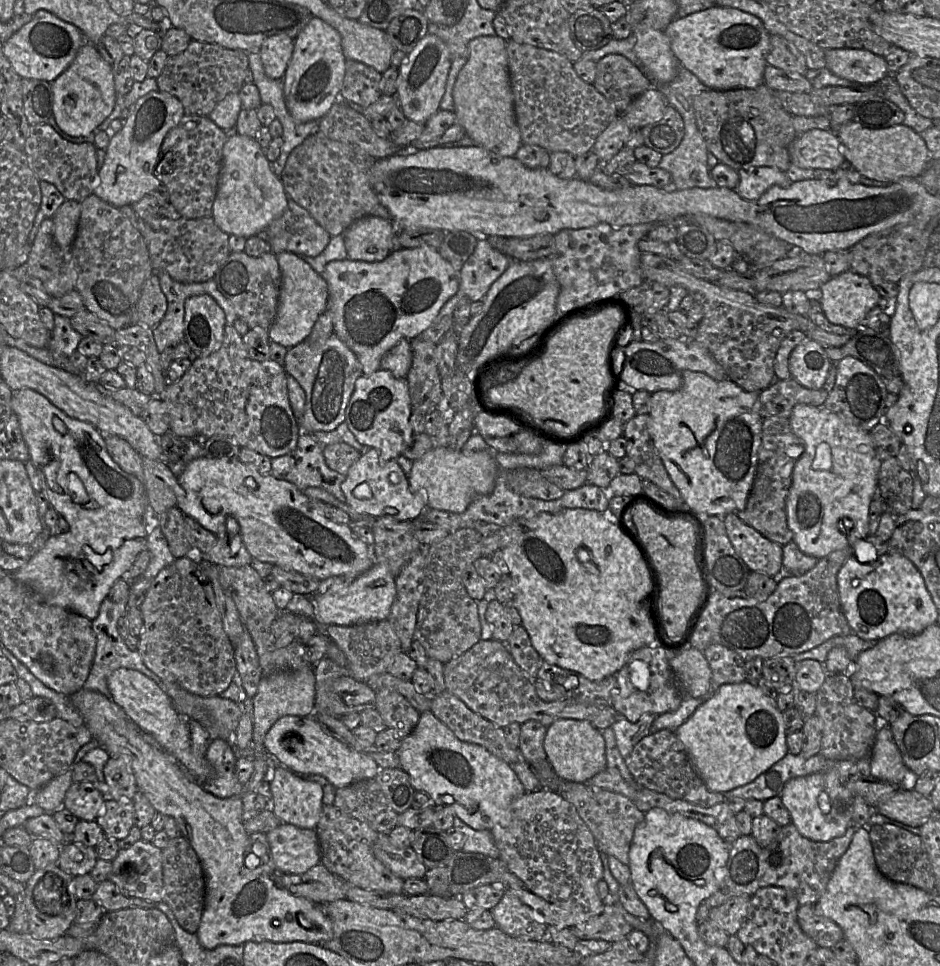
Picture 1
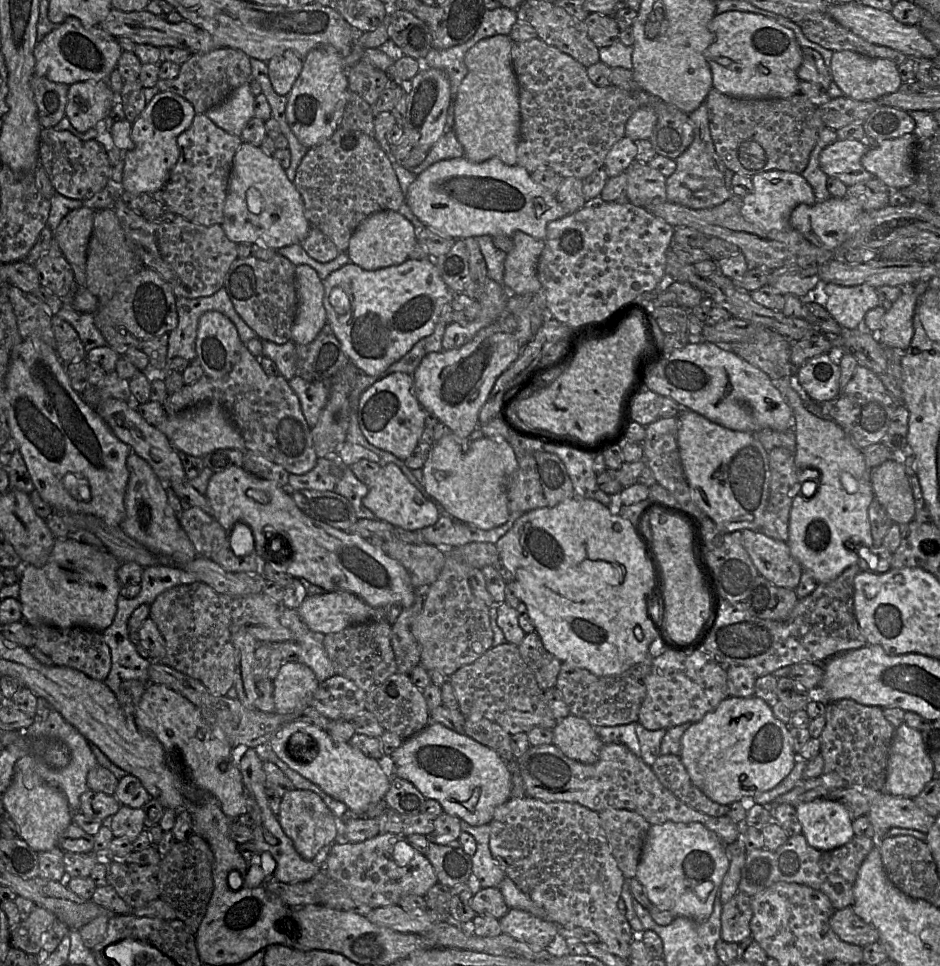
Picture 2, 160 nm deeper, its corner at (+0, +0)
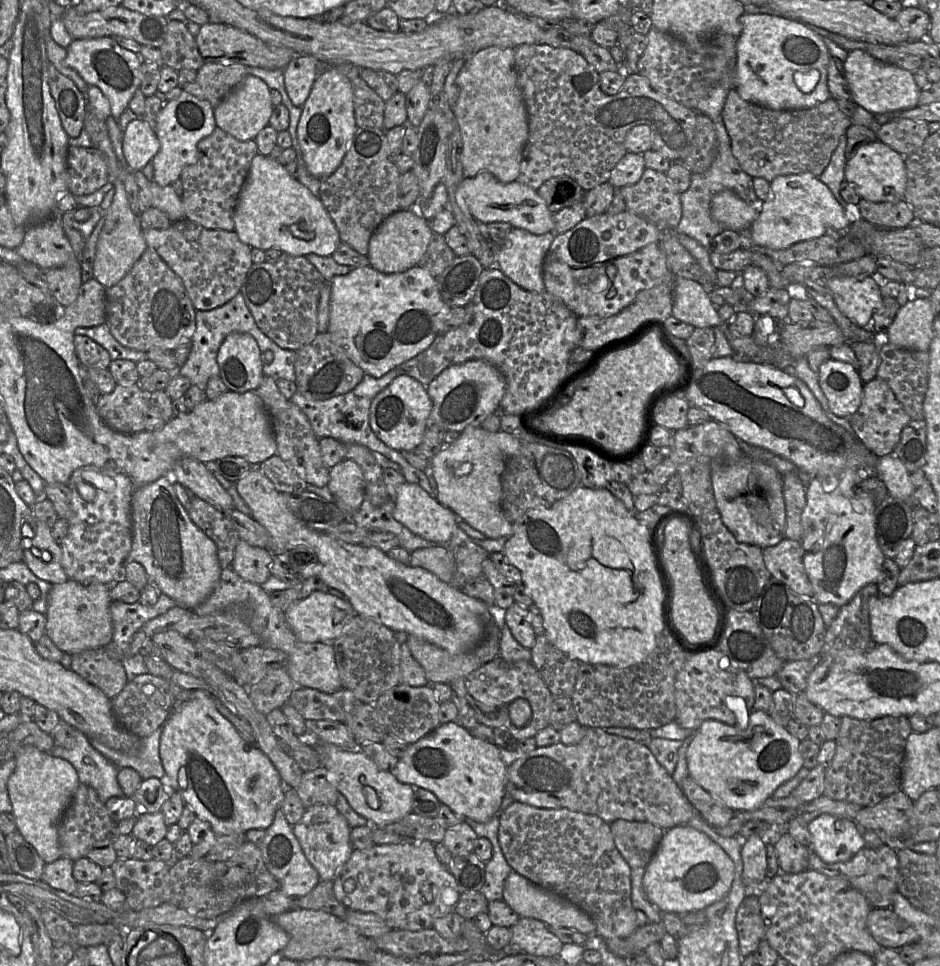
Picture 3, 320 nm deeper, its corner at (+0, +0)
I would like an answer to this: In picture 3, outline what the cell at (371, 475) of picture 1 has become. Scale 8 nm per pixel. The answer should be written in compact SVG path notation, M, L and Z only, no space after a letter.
M417 484L399 486L393 502L394 519L425 540L446 545L458 529L456 514Z

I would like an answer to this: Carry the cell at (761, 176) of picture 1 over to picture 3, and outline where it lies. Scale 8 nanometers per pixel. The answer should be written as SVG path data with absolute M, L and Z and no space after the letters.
M809 172L782 175L770 182L771 195L763 201L757 218L746 231L749 244L756 249L780 250L798 242L826 235L828 229L849 227L852 214L820 179Z

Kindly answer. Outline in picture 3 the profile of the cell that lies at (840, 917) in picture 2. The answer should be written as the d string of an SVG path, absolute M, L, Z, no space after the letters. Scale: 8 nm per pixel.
M872 908L867 918L867 927L882 948L900 948L918 943L919 940L916 929L891 908Z

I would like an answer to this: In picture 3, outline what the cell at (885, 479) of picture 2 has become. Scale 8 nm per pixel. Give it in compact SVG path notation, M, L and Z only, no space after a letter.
M732 356L713 357L703 367L696 369L689 389L682 396L689 402L690 407L706 411L712 420L727 428L736 438L775 453L792 462L811 478L820 479L825 492L832 492L838 486L844 470L855 469L862 475L862 480L870 475L878 475L884 481L889 496L915 506L916 488L903 462L893 453L882 457L871 453L852 433L826 415L808 386L791 372L767 363L741 362Z

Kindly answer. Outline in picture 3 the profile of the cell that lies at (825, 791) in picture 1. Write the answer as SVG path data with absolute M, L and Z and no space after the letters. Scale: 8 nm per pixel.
M821 814L808 823L811 834L811 851L826 863L845 862L850 860L859 850L866 847L862 829L854 820L831 814Z

